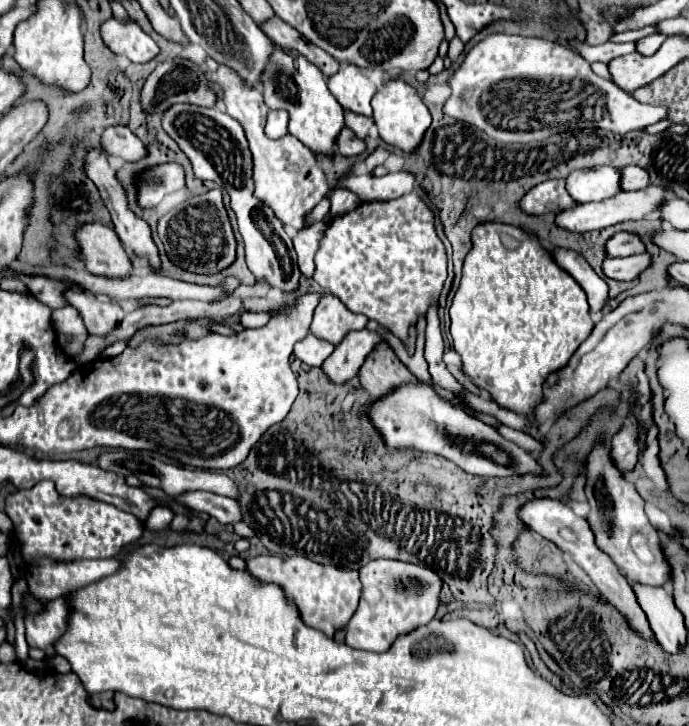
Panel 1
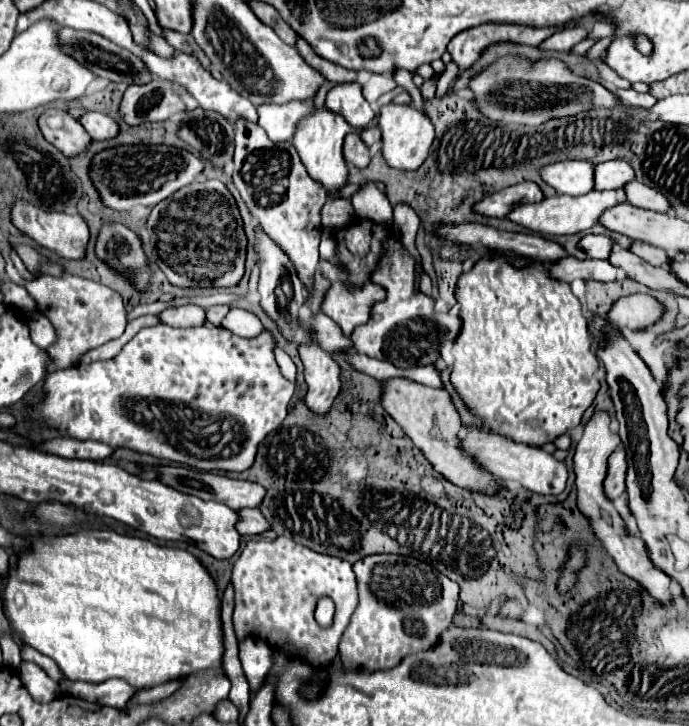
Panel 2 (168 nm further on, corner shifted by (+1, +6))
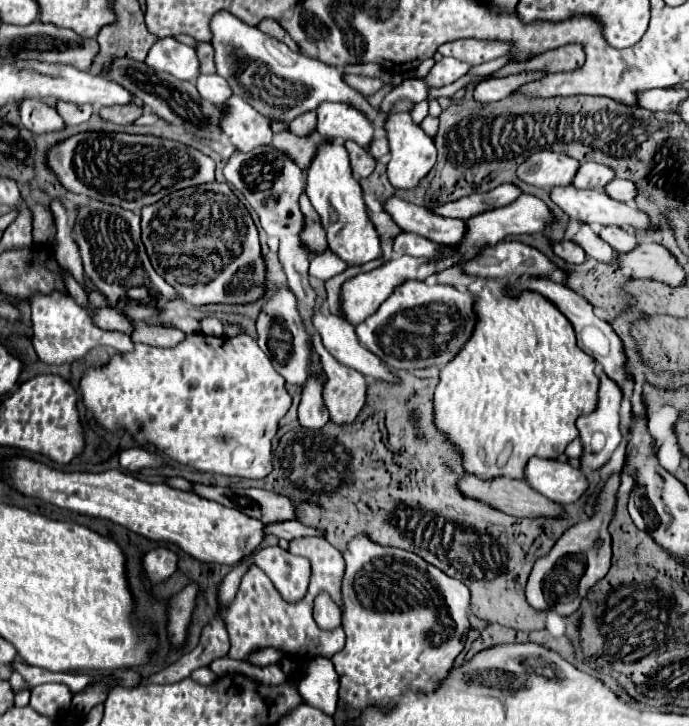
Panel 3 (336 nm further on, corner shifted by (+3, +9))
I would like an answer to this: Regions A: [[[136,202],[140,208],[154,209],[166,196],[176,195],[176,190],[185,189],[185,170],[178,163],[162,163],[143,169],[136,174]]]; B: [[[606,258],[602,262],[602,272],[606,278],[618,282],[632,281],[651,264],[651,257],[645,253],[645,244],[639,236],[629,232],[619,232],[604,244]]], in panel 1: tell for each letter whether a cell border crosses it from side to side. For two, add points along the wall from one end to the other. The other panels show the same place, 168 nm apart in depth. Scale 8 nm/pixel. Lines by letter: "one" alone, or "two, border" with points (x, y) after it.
A: one
B: two, border (644, 253), (623, 257), (607, 257)

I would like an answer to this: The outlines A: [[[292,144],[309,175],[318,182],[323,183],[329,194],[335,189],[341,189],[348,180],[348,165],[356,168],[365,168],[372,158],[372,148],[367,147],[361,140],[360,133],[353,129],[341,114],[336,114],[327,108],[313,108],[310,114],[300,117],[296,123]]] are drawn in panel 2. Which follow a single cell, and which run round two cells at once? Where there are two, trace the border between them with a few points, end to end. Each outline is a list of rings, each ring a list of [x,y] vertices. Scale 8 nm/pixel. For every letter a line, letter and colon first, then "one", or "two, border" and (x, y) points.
A: two, border (354, 130), (349, 131), (344, 136), (341, 146), (344, 160), (348, 164)

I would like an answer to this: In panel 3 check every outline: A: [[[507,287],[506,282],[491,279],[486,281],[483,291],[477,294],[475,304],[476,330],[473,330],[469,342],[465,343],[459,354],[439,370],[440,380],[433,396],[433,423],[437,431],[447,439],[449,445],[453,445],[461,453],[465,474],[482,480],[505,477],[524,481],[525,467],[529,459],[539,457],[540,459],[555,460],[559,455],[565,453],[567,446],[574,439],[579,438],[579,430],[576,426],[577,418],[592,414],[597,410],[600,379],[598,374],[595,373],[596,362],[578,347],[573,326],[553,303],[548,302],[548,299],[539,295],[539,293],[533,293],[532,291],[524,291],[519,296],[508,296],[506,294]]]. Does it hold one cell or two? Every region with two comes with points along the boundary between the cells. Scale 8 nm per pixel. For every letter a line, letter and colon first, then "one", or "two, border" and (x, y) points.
A: one

